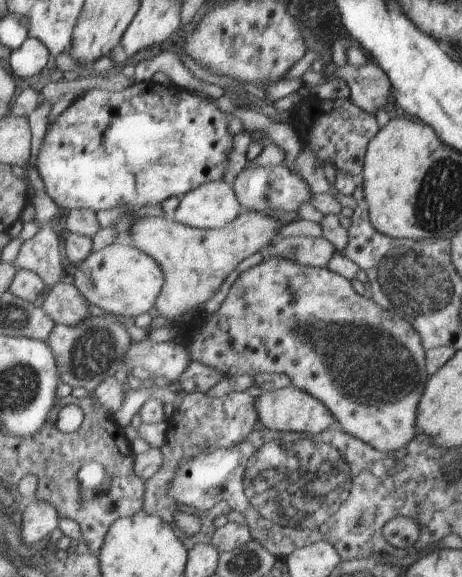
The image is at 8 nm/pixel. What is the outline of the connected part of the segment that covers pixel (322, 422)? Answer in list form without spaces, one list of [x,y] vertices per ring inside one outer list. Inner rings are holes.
[[[293,385],[262,392],[256,397],[255,410],[261,427],[276,431],[295,431],[308,435],[318,435],[327,430],[333,423],[337,423],[323,402]]]

